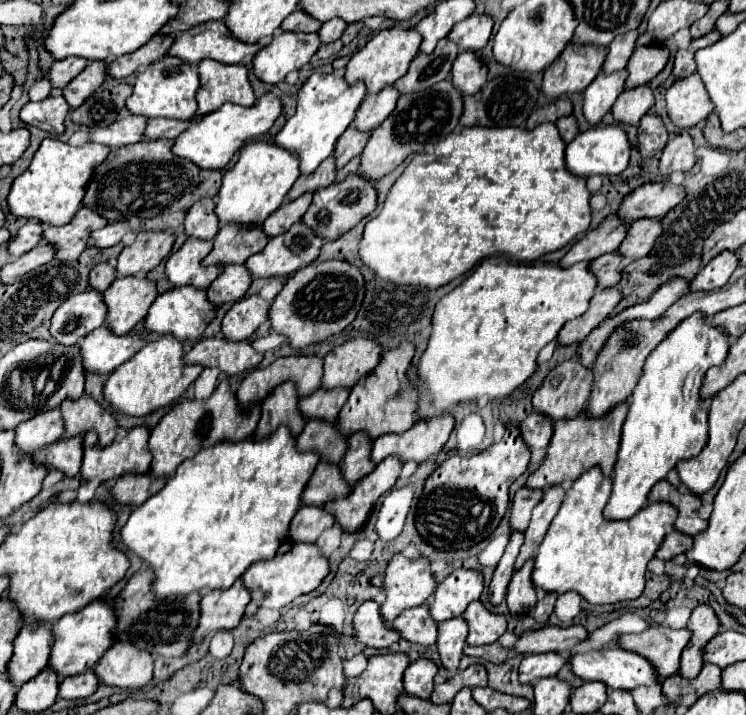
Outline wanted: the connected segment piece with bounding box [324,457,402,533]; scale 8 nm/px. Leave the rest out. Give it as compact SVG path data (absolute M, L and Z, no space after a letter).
M386 457L380 465L376 465L372 473L368 473L362 481L354 485L348 497L324 505L324 511L332 513L344 533L360 531L366 525L380 495L394 487L400 475L400 467L402 461L398 457Z

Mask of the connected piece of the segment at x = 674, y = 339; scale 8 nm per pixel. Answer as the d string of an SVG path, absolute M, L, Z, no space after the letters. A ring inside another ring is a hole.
M694 313L684 319L648 357L644 373L632 391L630 411L622 425L620 453L614 467L612 497L604 509L610 519L630 519L648 503L650 489L676 467L680 459L690 459L704 449L708 443L708 413L698 405L698 393L706 371L716 365L720 367L730 349L730 337L724 329L712 327L704 313ZM698 367L692 401L684 401L682 385L686 375Z

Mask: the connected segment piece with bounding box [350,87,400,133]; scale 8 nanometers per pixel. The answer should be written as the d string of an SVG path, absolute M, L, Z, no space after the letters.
M386 87L376 95L366 95L364 101L360 103L360 109L356 111L356 117L350 127L360 129L362 133L374 131L394 111L398 97L400 95L394 87Z

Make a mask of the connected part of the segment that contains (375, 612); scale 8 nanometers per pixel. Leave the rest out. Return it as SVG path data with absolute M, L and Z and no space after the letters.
M374 599L364 601L354 615L356 637L364 647L388 647L400 639L400 633L392 633L390 625L380 617L380 603Z

